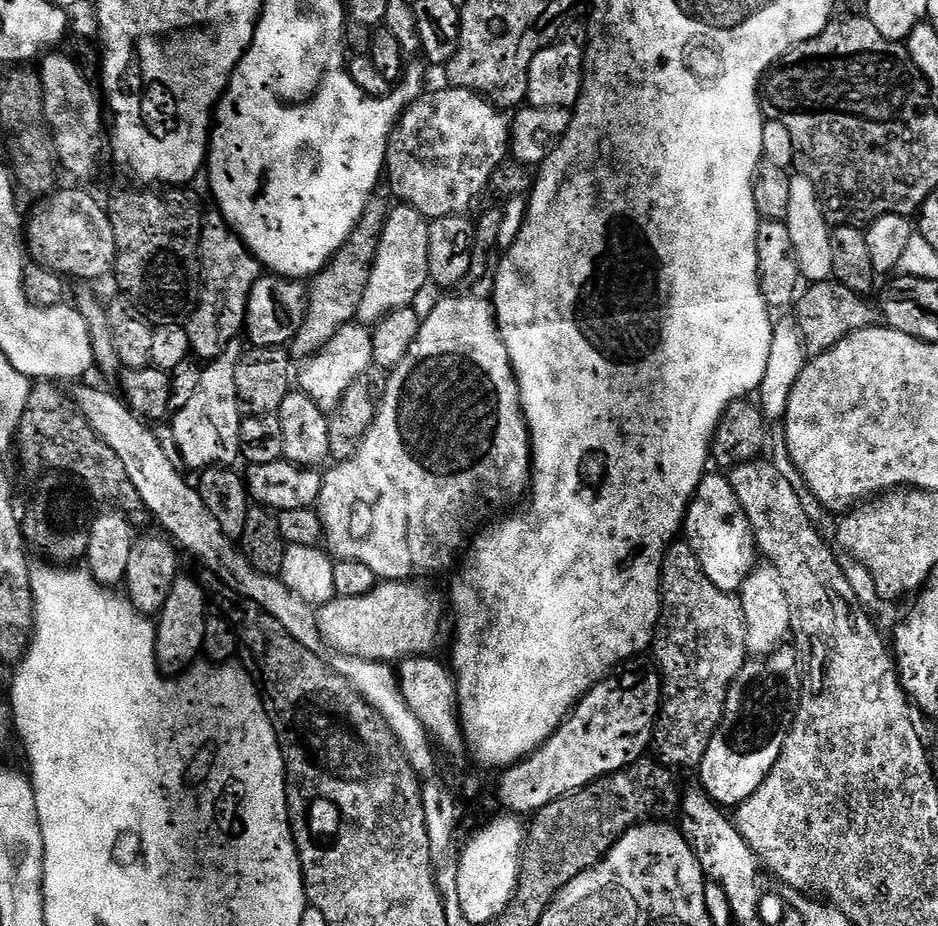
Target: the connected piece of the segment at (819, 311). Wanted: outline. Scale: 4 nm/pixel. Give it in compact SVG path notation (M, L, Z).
M831 278L820 282L811 283L808 290L804 291L797 297L795 301L796 319L802 325L803 343L805 349L811 355L820 355L828 349L832 349L842 338L848 337L852 332L860 329L877 327L882 320L881 309L876 305L872 306L865 297L856 294L850 288L844 286L843 283Z

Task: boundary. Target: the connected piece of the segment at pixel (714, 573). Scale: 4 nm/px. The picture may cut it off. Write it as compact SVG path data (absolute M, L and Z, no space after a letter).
M705 475L700 481L699 496L700 504L704 507L704 513L696 524L696 536L700 539L699 567L714 586L724 592L739 593L743 582L758 564L755 535L747 514L744 513L727 475Z

